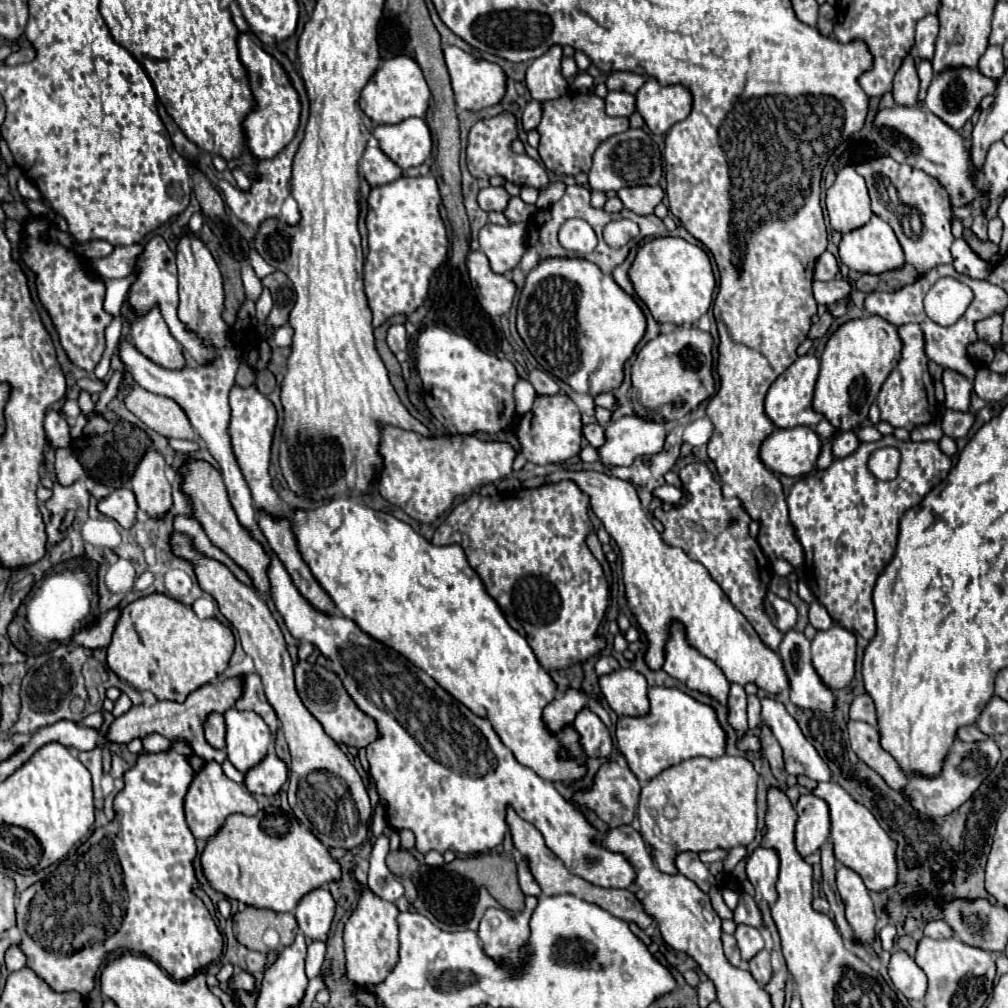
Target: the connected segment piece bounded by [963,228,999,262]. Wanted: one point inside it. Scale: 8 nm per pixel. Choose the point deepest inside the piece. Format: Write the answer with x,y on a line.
984,250

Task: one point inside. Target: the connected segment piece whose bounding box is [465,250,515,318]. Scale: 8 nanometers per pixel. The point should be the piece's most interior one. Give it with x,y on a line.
495,293

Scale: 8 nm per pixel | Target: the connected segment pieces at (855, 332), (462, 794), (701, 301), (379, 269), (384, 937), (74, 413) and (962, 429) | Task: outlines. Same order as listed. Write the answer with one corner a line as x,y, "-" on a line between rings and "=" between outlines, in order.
867,316
863,320
849,320
829,338
823,356
821,372
815,386
813,410
823,414
837,434
857,430
867,420
869,406
875,402
881,384
899,362
901,340
897,328
879,316
=
275,554
269,568
269,580
271,598
285,624
289,624
291,636
301,642
315,644
329,660
329,668
341,678
357,708
375,720
379,738
367,746
369,776
375,782
379,798
387,802
387,824
393,830
411,828
417,840
417,852
427,854
429,850
437,850
439,854
445,854
451,850
459,854
483,854
493,850
495,846
503,844
507,832
505,814
509,804
523,820
543,834
545,844
563,860
571,874
607,888
629,888
633,884
635,870
631,868
629,860
623,854
615,854
593,844
593,838
597,836
595,828
587,824
583,814
571,802
567,802
551,782
543,780
531,768
521,766
515,760
511,750
505,748
499,736
493,732
487,718
475,716
469,708
447,694
429,674
413,666
405,656
363,634
353,620
343,616
327,616
311,608
311,604
307,604
307,600
297,592
291,576
=
653,238
643,244
629,268
629,280
637,298
659,324
693,326
703,314
707,314
713,302
715,278
709,256
699,246
693,246
683,238
=
433,176
399,178
391,184
371,188
369,198
367,198
369,210
365,218
367,232
369,232
367,236
369,254
367,254
367,264
365,264
365,294
367,294
369,308
373,312
373,326
381,326
393,314
407,316
425,302
429,278
447,256
447,232
439,216
439,202
441,198
439,198
437,182
=
351,872
357,888
359,888
359,900
357,908
345,922
345,958
347,958
347,976
351,982
357,986
361,984
377,984
383,982
385,976
391,972
391,968
397,964
397,950
399,950
399,940
397,940
397,924
395,916
399,914
397,906
379,898
373,894
367,886
363,886
357,878
355,872
=
65,400
63,406
61,406
61,414
63,414
65,420
75,420
81,414
81,410
77,406
77,400
=
945,410
945,416
943,416
943,422
941,422
941,428
943,428
943,434
951,436
951,438
965,438
969,428
973,426
975,422
975,416
971,412
955,412
955,410

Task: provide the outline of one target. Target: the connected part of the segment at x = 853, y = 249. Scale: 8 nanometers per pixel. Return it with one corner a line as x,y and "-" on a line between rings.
871,216
871,220
865,226
843,234
839,244
839,258
847,268
863,272
863,274
881,274
885,270
893,270
905,264
905,256
897,236
893,234
891,226
883,222
879,216

